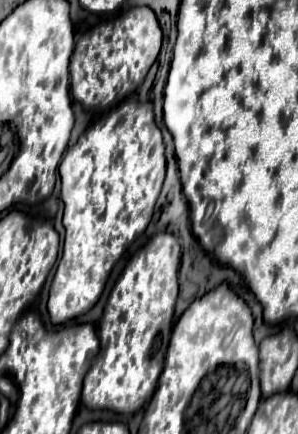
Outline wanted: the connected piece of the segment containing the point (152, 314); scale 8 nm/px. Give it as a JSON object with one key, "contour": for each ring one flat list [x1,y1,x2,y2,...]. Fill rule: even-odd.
{"contour":[[160,231,124,267,98,325,100,353,84,377,82,403,88,409,136,413,152,397,172,331,180,255,178,239,168,231]]}

